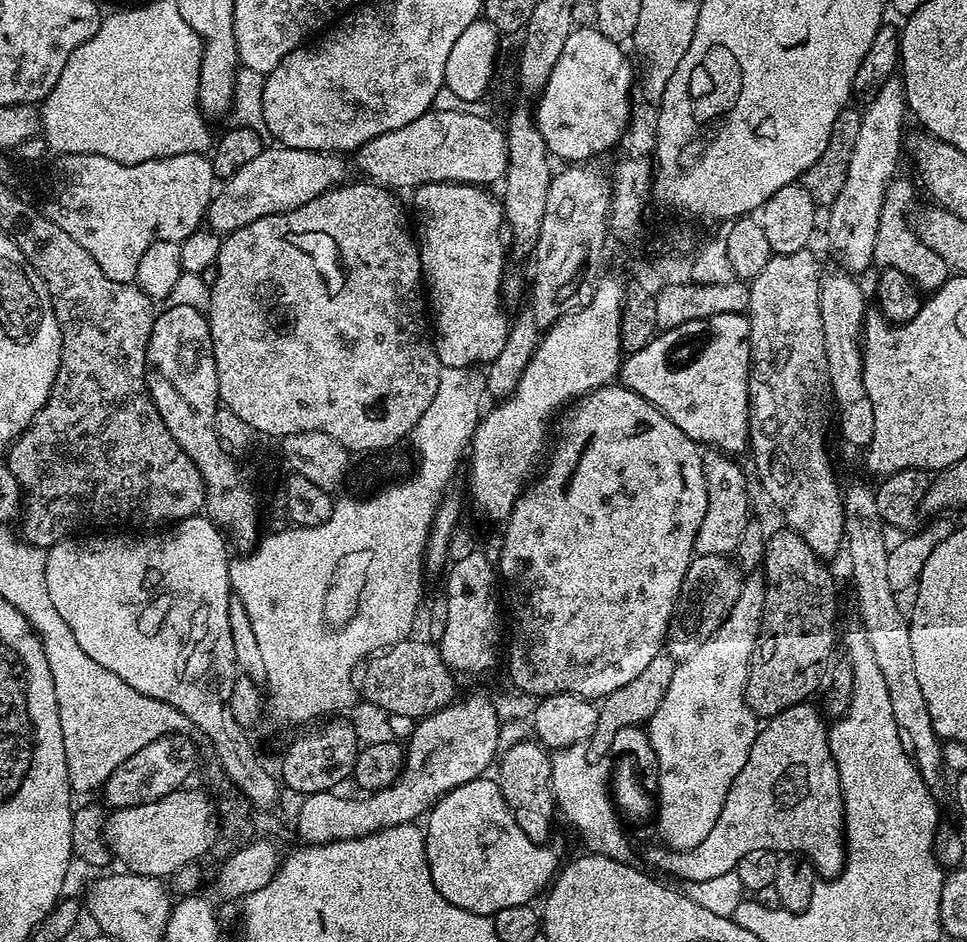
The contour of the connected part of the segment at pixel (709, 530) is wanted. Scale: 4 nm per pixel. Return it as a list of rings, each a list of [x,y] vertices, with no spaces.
[[[708,450],[703,453],[706,474],[706,514],[702,526],[698,526],[695,555],[718,554],[728,556],[735,553],[739,540],[750,523],[748,516],[748,480],[735,464],[729,453]]]

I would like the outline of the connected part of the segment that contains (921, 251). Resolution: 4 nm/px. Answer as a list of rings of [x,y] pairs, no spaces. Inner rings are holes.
[[[893,179],[884,191],[872,264],[879,269],[897,268],[906,278],[913,281],[921,293],[931,294],[948,281],[950,270],[946,266],[946,262],[942,258],[938,258],[938,254],[934,254],[934,250],[930,250],[930,246],[921,242],[915,227],[910,226],[910,220],[908,224],[908,211],[911,210],[912,203],[916,200],[916,188],[910,181],[900,179]]]

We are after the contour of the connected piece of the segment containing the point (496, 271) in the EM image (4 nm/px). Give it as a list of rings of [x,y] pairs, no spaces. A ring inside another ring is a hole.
[[[424,184],[411,193],[412,208],[416,211],[417,222],[420,223],[420,270],[426,285],[426,300],[430,305],[434,343],[441,368],[487,366],[506,345],[510,316],[504,313],[506,308],[502,303],[500,290],[500,284],[506,275],[506,243],[498,238],[498,228],[505,222],[504,205],[488,192],[491,191],[487,187],[474,184]]]

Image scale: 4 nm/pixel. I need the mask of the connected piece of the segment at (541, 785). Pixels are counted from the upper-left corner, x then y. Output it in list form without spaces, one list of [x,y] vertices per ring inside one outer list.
[[[521,738],[515,744],[507,745],[499,753],[498,767],[495,772],[494,779],[502,790],[502,798],[506,802],[508,809],[514,814],[518,826],[522,826],[522,830],[526,830],[526,834],[534,842],[545,843],[549,839],[547,836],[552,832],[552,819],[557,818],[558,809],[552,792],[552,757],[546,751],[544,745],[532,738],[529,738],[529,740]]]

